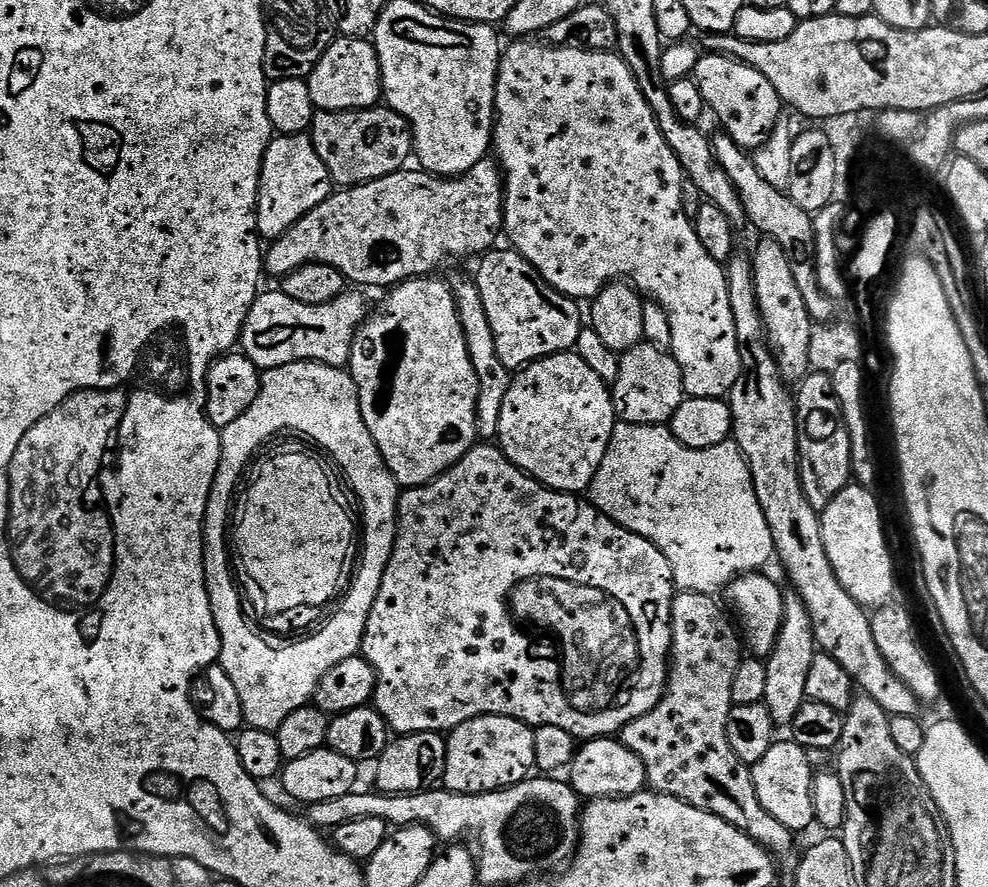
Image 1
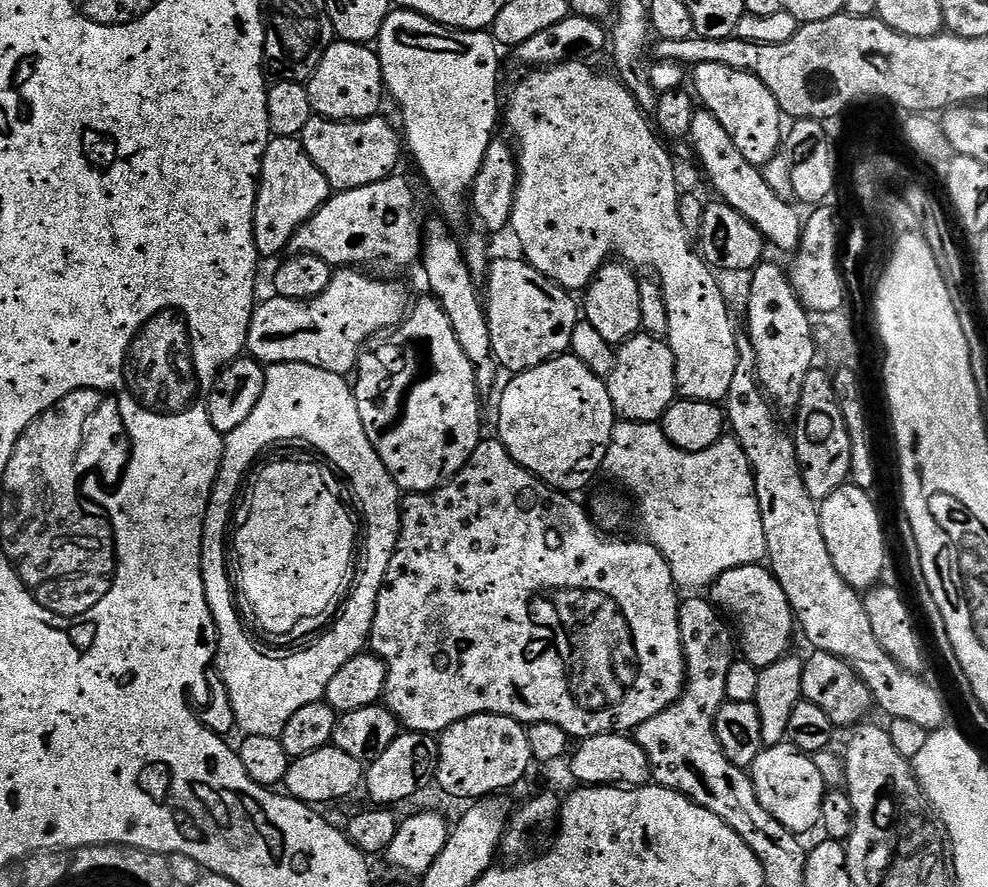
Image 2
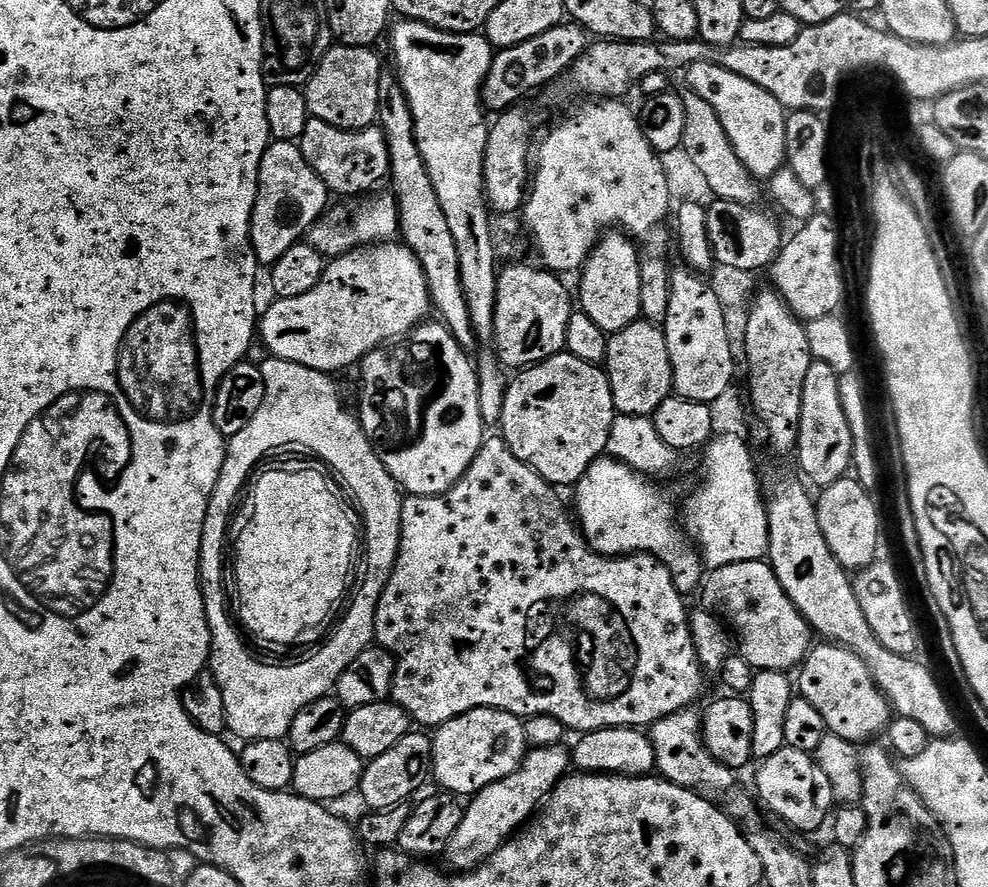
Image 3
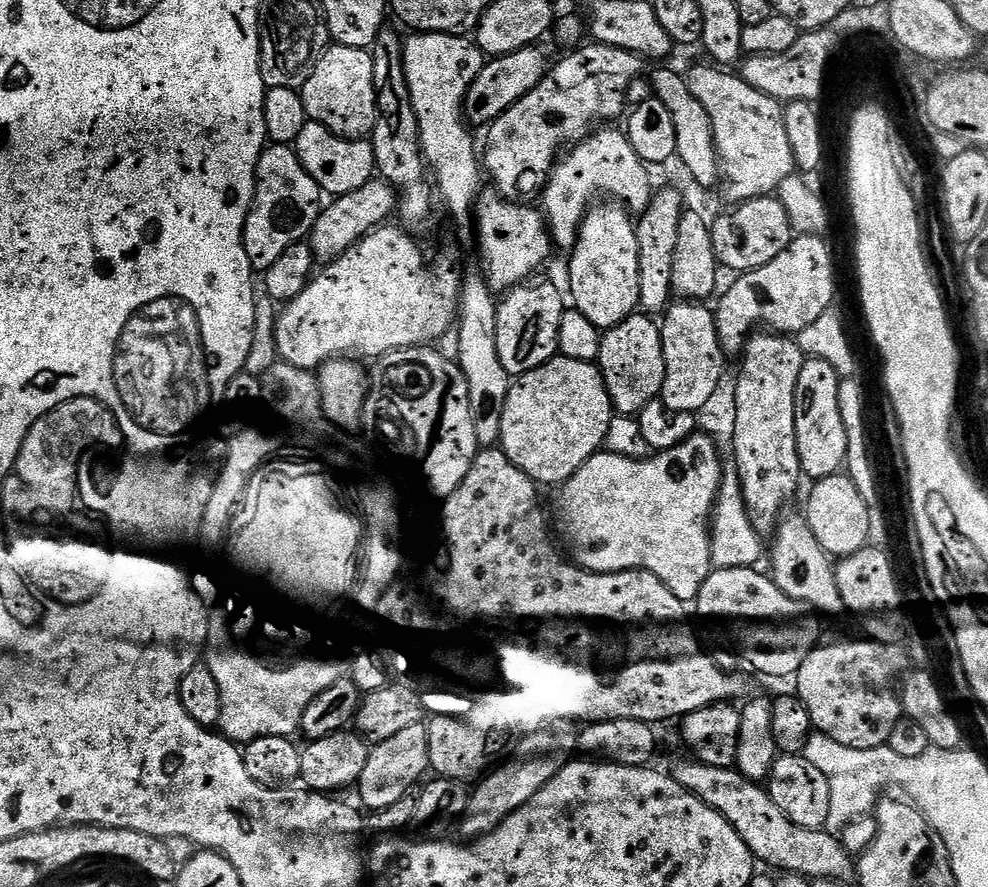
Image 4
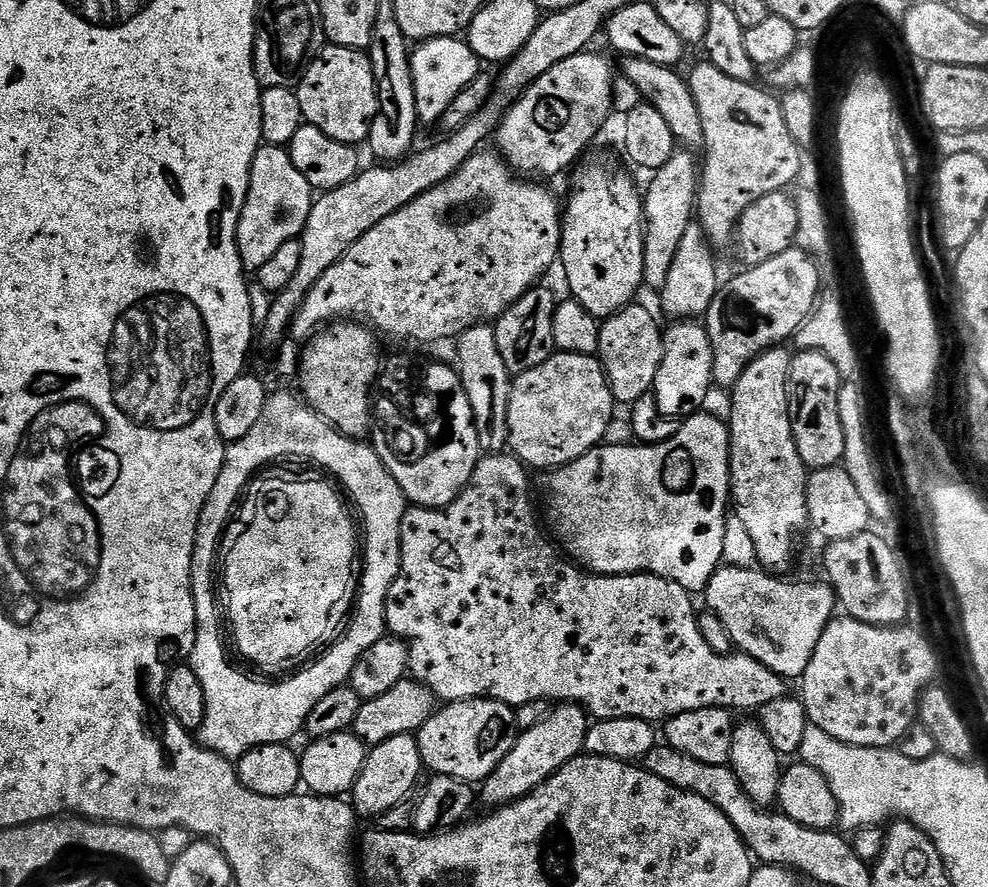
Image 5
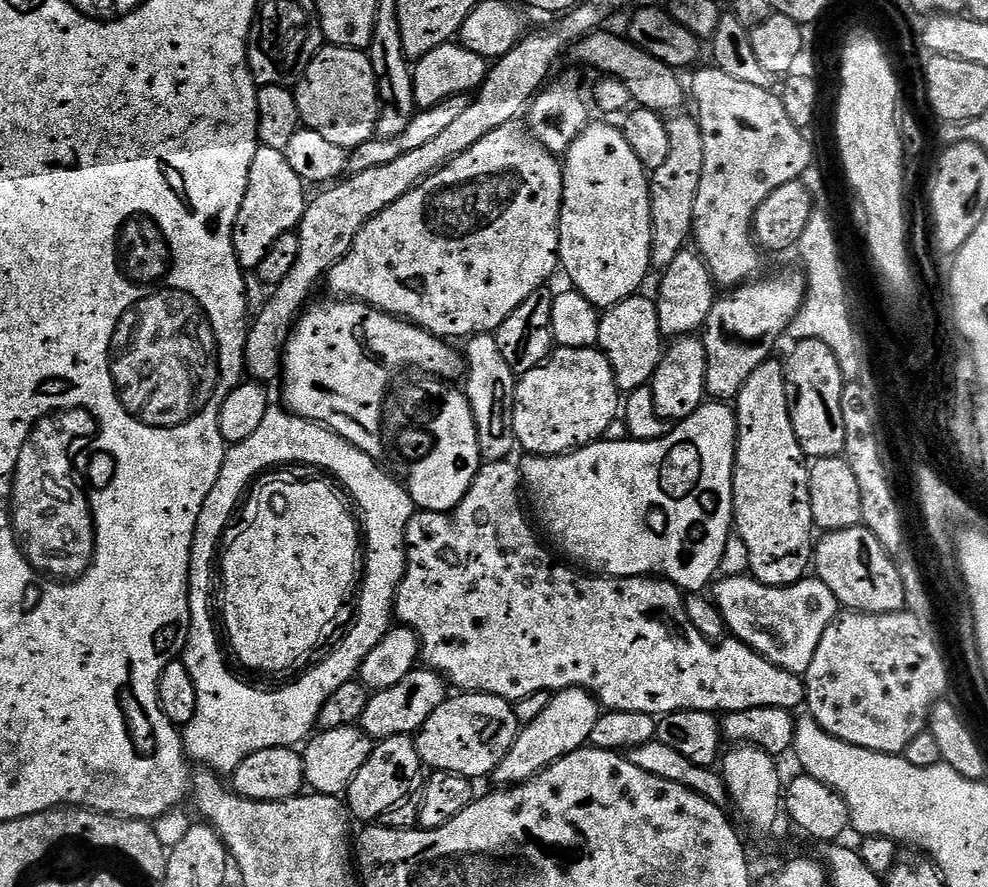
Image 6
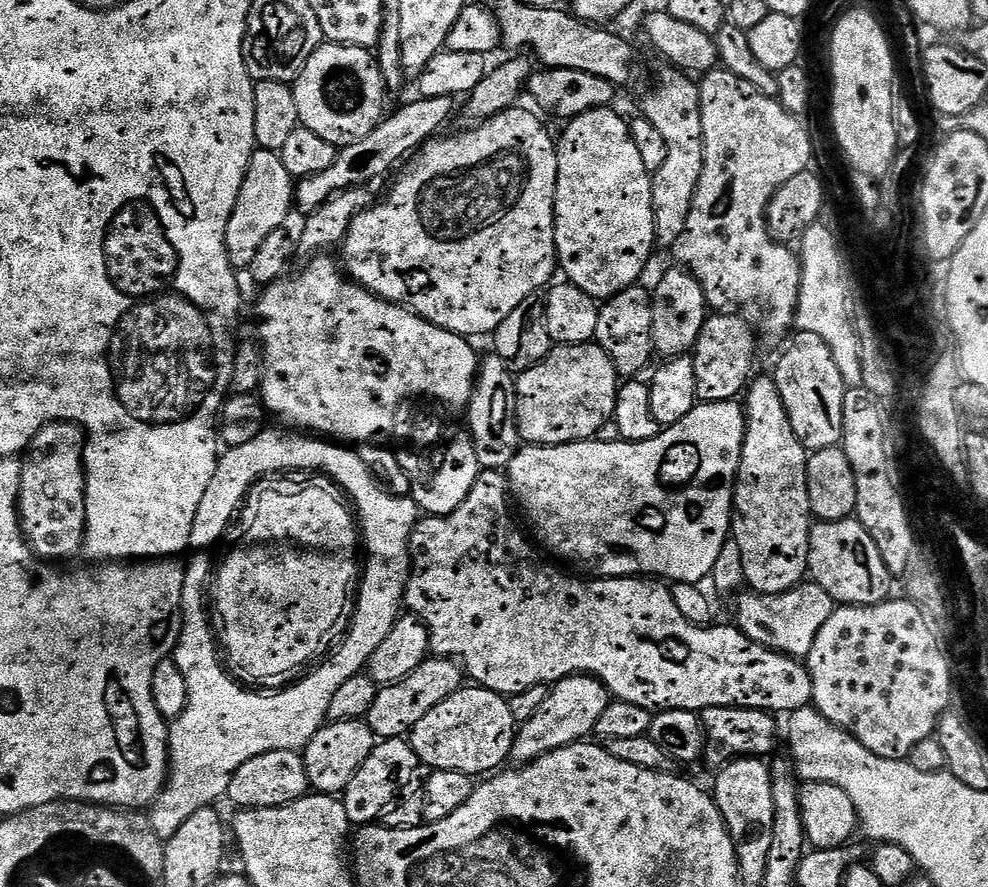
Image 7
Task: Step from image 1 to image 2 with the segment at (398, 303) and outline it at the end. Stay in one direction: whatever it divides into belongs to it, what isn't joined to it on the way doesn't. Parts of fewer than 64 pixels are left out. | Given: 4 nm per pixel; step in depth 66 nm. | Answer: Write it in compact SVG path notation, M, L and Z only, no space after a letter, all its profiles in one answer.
M427 299L417 304L415 301L404 319L387 335L375 341L376 349L365 347L355 366L354 407L358 414L362 414L366 438L370 438L378 458L382 458L386 470L390 470L396 485L408 494L432 492L447 484L464 469L464 464L482 439L482 393L476 386L474 366L470 358L462 354L462 346L458 346L454 326L450 326L450 318L446 318L446 310L442 310L436 299Z

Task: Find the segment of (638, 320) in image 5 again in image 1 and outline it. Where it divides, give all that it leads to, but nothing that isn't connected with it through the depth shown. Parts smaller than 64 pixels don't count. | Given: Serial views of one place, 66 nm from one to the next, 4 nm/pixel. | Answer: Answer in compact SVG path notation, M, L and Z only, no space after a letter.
M652 342L638 343L620 356L618 378L610 391L616 415L625 424L667 425L686 398L684 375L676 357L671 351L655 348Z

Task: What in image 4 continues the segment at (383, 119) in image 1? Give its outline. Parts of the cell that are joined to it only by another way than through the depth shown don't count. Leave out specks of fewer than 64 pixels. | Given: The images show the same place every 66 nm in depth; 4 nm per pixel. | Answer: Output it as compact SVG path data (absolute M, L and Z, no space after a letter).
M311 122L304 124L302 134L298 134L296 139L294 151L302 162L306 174L314 178L321 193L328 195L329 192L329 197L332 198L358 190L358 186L364 186L377 175L371 139L347 140L344 136L335 136L321 124Z

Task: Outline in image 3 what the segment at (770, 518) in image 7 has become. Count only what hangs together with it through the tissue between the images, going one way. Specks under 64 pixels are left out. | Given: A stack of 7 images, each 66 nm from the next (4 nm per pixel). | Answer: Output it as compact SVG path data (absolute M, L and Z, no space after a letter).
M767 291L758 298L756 296L747 309L749 322L744 344L748 359L746 396L751 411L756 411L757 418L764 423L764 432L773 450L791 453L798 438L802 418L802 386L806 382L806 370L810 370L812 365L812 351L807 327L791 312L779 292Z

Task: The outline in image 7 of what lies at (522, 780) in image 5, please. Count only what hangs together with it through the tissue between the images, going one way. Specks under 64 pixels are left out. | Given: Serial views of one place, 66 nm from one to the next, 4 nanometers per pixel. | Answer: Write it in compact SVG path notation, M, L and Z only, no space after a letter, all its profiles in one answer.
M577 674L556 681L548 689L546 702L525 724L519 725L516 741L512 743L511 759L517 765L529 764L542 754L587 741L602 718L602 710L610 703L607 686L594 676Z

